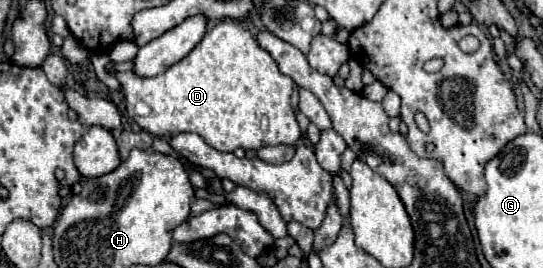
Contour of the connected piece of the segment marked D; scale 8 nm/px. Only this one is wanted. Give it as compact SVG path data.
M234 21L216 23L210 31L206 31L202 41L182 61L174 63L170 69L166 69L156 77L142 79L132 71L115 72L114 65L113 62L109 62L106 71L118 77L118 81L122 83L128 117L152 135L172 137L176 133L192 131L198 133L210 147L218 151L234 151L238 147L246 151L250 149L258 151L266 145L280 145L280 143L294 145L302 135L294 109L290 105L294 81L278 71L278 65L274 63L272 55L262 47L258 47L258 41L240 23Z

